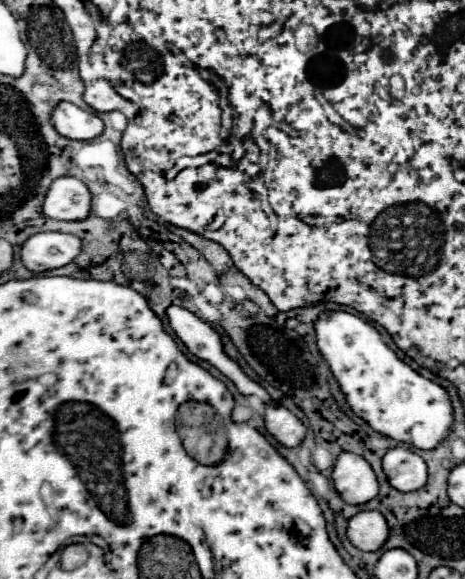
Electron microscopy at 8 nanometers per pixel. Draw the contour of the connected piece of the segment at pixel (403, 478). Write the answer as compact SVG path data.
M404 447L390 449L382 459L382 469L388 483L398 491L416 491L428 479L424 459Z

